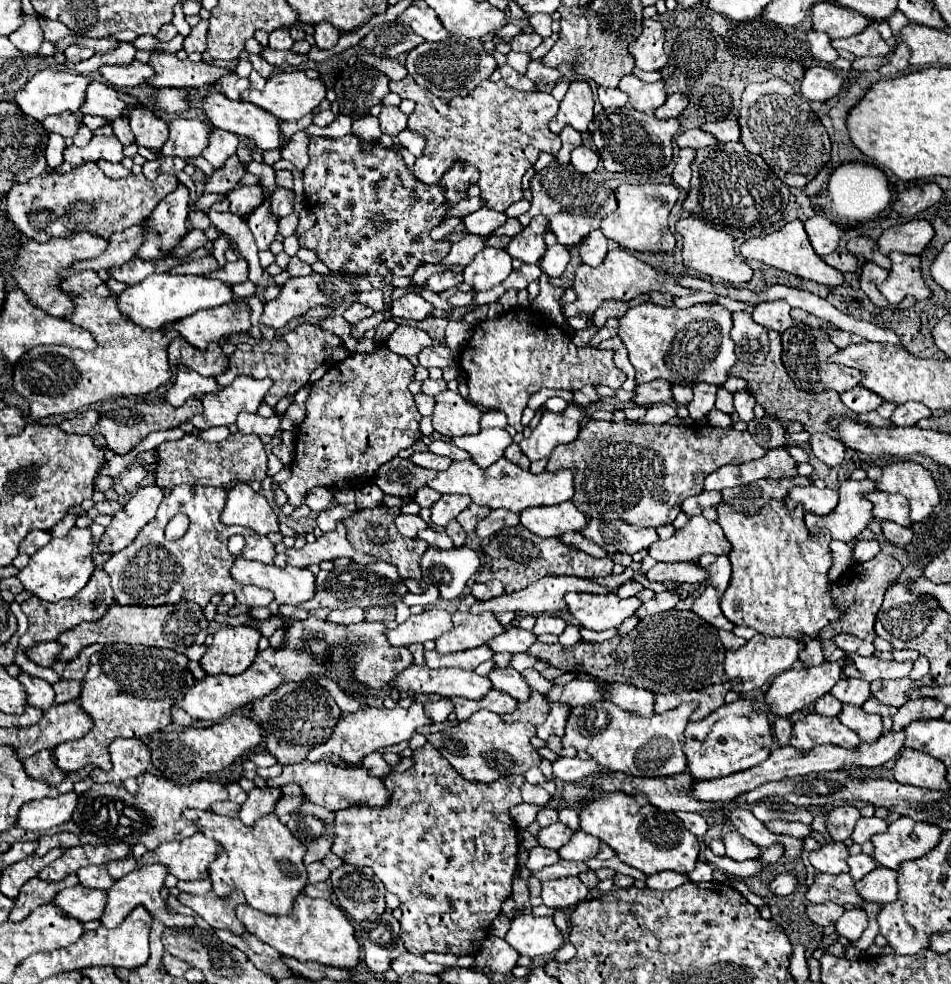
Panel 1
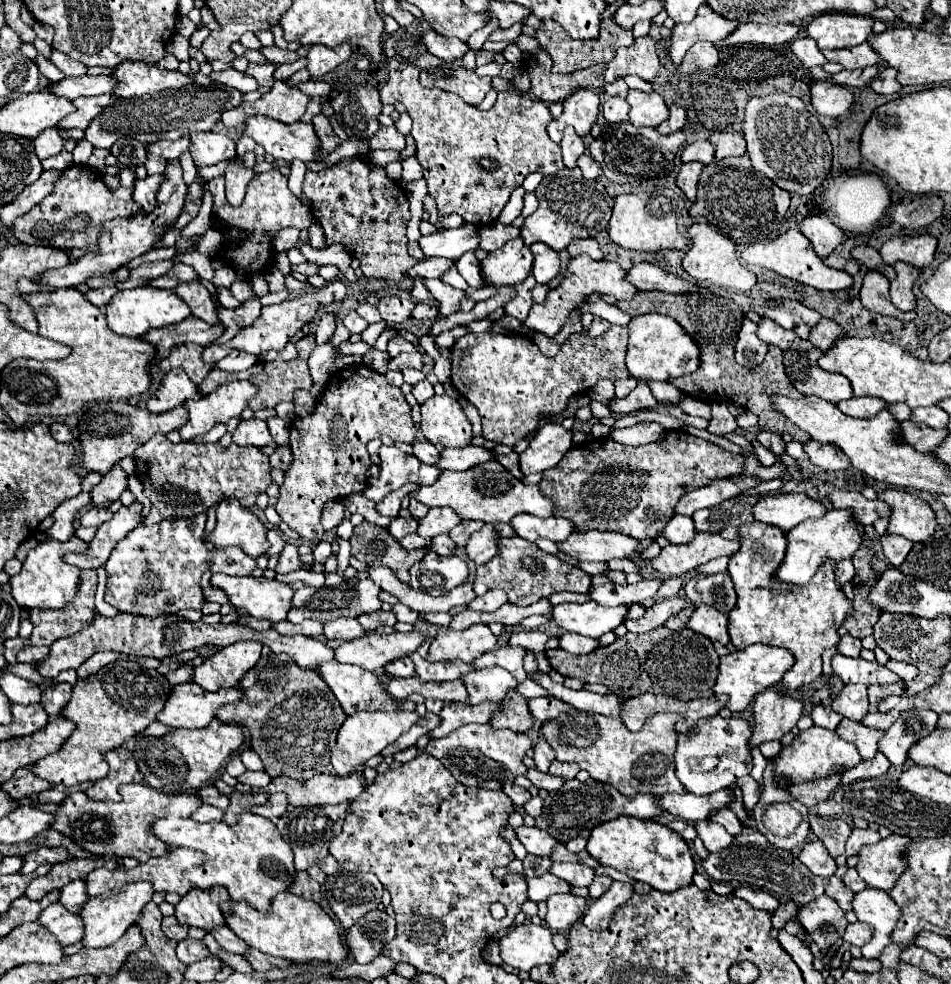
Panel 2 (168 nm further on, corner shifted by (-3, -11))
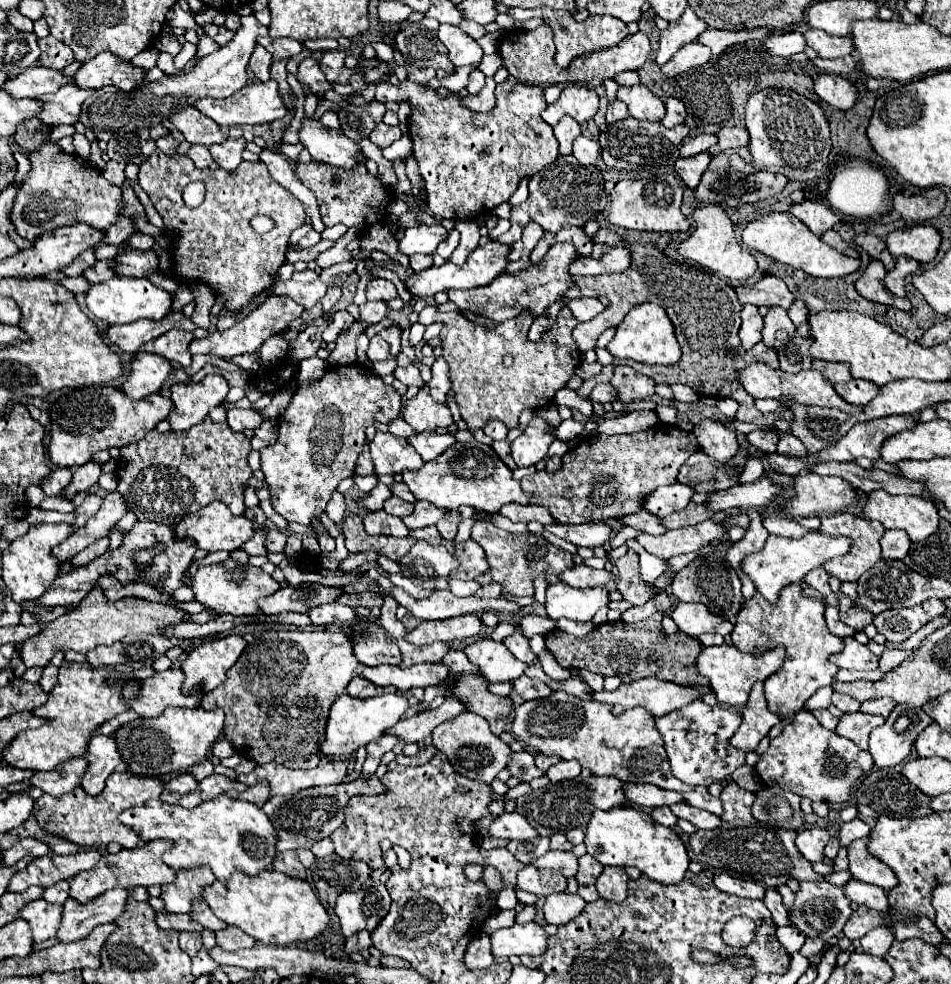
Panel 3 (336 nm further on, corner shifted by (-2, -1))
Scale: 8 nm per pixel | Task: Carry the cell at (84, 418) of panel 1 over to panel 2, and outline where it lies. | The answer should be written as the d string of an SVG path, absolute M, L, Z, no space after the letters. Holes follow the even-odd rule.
M62 423L50 425L50 431L52 431L54 439L56 439L56 441L62 441L62 443L72 443L72 441L76 439L76 437L72 435L72 431L70 431L66 425L62 425Z

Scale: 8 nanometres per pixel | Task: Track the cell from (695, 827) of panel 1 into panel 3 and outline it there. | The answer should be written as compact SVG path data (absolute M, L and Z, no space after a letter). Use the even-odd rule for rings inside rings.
M665 805L655 807L655 809L651 811L651 817L653 817L657 823L667 825L667 827L675 827L675 825L677 825L677 817L675 817L675 815L671 813L671 809L665 807Z

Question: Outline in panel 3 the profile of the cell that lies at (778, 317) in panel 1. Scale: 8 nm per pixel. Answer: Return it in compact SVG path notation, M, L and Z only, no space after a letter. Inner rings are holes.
M771 307L765 315L765 327L763 327L763 343L771 349L779 349L795 335L795 325L791 325L791 319L787 317L787 311L783 307Z

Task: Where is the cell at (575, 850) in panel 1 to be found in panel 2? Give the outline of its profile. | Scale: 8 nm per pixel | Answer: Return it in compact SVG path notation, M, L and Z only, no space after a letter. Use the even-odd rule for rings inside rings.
M556 861L550 873L572 883L574 887L588 887L592 883L592 877L596 875L594 869L584 863L562 863L562 861Z

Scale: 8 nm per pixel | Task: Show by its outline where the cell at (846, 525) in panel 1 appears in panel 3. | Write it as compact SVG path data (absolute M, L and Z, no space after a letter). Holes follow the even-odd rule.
M809 531L801 539L787 539L787 537L777 537L769 535L765 541L765 547L757 553L747 555L741 561L741 571L753 581L755 589L773 605L779 599L779 591L791 583L801 581L811 569L821 567L825 561L845 555L851 547L851 541L847 537L829 537L817 531Z

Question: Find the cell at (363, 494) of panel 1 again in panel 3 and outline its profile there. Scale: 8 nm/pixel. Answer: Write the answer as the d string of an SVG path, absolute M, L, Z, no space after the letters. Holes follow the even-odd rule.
M377 431L373 441L369 443L371 449L371 461L375 465L375 475L395 475L403 469L419 469L423 465L423 459L407 439L395 437L391 433Z

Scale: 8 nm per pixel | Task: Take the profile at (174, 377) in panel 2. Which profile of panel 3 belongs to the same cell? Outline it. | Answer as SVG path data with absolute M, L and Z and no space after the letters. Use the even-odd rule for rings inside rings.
M139 351L135 359L131 361L131 369L121 389L131 399L143 399L151 393L161 391L161 385L165 383L169 371L171 371L171 365L165 357L159 357L147 351Z

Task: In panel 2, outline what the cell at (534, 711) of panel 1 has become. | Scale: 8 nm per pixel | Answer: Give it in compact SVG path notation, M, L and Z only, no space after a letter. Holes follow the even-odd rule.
M512 691L502 703L502 711L492 717L490 725L494 729L512 729L518 733L528 733L534 727L532 713L528 709L528 699Z

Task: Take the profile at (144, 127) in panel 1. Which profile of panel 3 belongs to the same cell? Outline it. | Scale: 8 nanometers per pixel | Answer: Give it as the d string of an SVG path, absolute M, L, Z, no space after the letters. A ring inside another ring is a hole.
M157 149L141 165L139 183L163 217L165 235L171 237L171 275L183 285L203 283L215 297L225 297L217 321L219 331L231 327L239 309L247 307L255 295L275 285L277 271L285 263L289 235L307 217L303 203L273 181L261 161L243 161L235 173L227 173L225 169L197 169L189 157L177 153L167 157L167 153ZM193 181L205 183L205 199L195 209L187 207L181 197L183 189ZM255 215L271 217L275 227L263 235L257 233L249 223Z

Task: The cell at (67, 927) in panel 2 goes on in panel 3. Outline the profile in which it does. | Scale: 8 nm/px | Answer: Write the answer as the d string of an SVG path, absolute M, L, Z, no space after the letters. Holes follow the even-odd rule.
M43 899L31 901L21 909L21 919L25 919L31 927L33 943L43 943L55 937L61 919L61 905L51 905Z

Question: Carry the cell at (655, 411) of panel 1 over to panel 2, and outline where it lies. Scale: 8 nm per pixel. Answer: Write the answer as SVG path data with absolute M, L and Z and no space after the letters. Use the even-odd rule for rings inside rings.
M642 421L634 427L626 427L626 429L614 429L610 433L610 437L622 445L632 445L632 447L638 447L638 445L646 445L646 443L652 443L656 441L660 435L664 433L664 427L660 423L654 423L654 421Z

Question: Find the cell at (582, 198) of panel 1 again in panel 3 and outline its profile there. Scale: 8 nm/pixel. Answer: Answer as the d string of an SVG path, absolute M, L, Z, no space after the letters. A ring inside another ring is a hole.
M573 155L557 157L555 163L547 165L545 169L541 169L537 175L531 177L529 199L511 209L511 215L509 215L511 229L505 235L501 235L497 241L505 245L513 245L515 241L519 241L523 233L523 225L527 225L529 221L539 223L549 233L557 233L565 223L583 227L587 219L595 219L605 209L605 203L607 199L605 199L605 189L603 189L603 177L597 167L593 165L583 167L575 161Z

